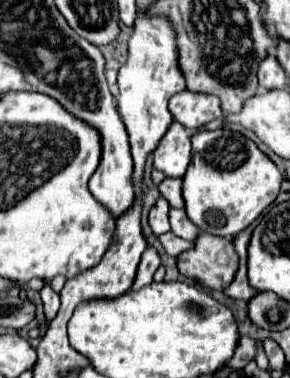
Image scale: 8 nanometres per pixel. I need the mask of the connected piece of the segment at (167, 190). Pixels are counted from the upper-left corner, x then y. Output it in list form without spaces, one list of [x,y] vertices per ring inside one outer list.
[[[165,178],[165,180],[159,184],[161,196],[163,196],[173,208],[183,208],[183,206],[185,206],[183,196],[181,196],[181,184],[183,184],[181,178]]]

